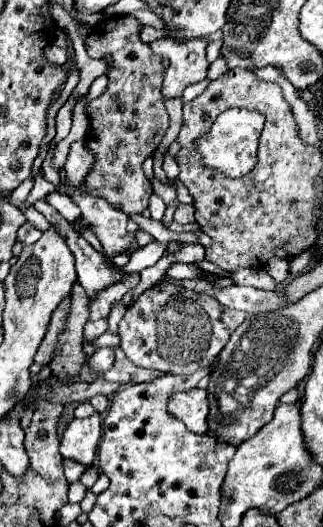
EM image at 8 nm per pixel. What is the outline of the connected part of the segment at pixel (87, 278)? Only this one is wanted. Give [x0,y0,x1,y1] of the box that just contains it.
[32,200,128,302]

